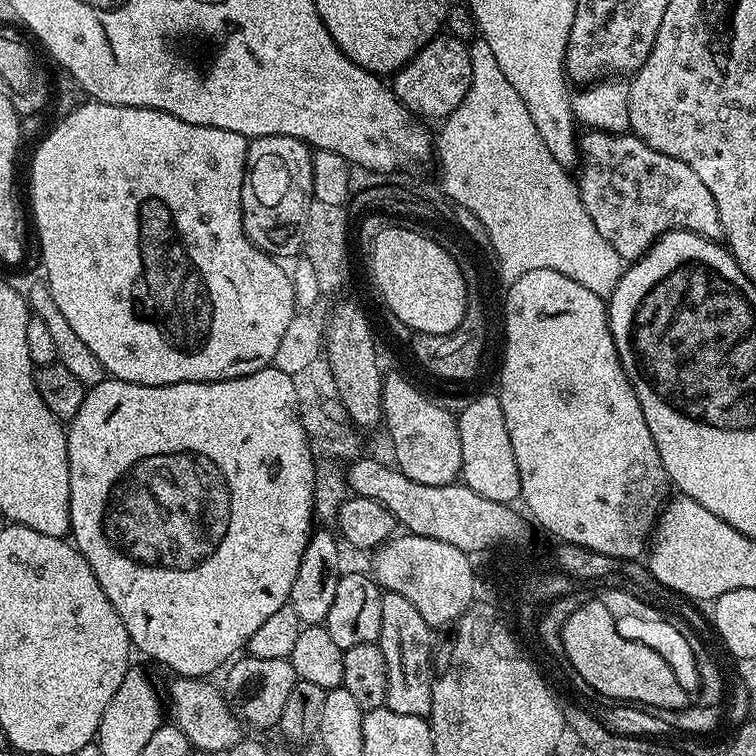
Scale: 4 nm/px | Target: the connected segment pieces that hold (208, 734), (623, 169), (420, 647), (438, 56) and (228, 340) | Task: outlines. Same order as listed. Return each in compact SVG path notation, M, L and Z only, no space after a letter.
M176 676L166 692L166 708L170 713L171 723L177 724L186 734L193 749L204 752L223 754L230 746L242 739L242 721L224 699L224 693L216 688L208 678L199 676Z
M585 131L578 140L579 168L582 206L586 206L590 222L598 226L598 234L618 250L625 262L645 256L652 243L666 232L687 230L711 240L724 235L718 202L698 174L686 162L646 146L635 134Z
M384 592L382 595L382 630L378 641L382 658L386 658L388 689L386 707L394 714L411 716L432 715L432 682L434 679L434 629L418 614L414 602L402 598L402 594Z
M437 34L410 62L406 62L390 80L392 92L416 116L440 116L446 118L466 98L472 81L472 63L468 53L469 45L458 37Z
M87 102L74 110L70 115L55 121L52 133L41 142L32 156L32 216L36 219L36 232L40 235L40 256L44 259L44 268L48 271L46 283L50 294L54 298L58 310L70 322L70 327L94 350L94 358L102 362L105 373L109 377L125 380L131 384L142 386L162 386L163 384L181 384L182 382L208 382L210 380L233 380L246 374L254 374L258 370L269 367L273 363L277 353L277 345L281 345L282 336L291 320L297 316L296 299L294 298L294 280L283 268L281 261L274 255L268 255L262 249L258 249L248 240L243 230L242 220L242 186L244 171L247 166L247 152L250 143L249 137L242 134L234 134L234 130L218 130L214 126L198 126L190 122L182 122L182 118L174 118L165 112L159 112L153 108L131 108L130 106L118 106L117 104L101 104L99 102Z

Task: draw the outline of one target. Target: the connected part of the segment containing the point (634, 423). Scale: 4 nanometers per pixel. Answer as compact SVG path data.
M530 270L526 274L522 274L522 278L511 281L507 285L506 293L512 297L508 300L508 321L506 321L506 366L504 367L504 397L500 399L502 406L502 414L506 418L506 430L510 434L510 446L514 446L514 462L518 462L518 474L520 475L520 500L522 504L532 511L531 519L541 524L548 532L553 532L557 536L557 541L567 542L569 544L577 544L578 546L586 546L590 550L598 550L598 554L606 554L613 556L614 559L627 562L635 556L643 557L646 549L649 547L650 537L653 528L656 527L660 513L670 496L670 481L666 474L666 466L662 466L662 458L658 454L658 446L654 446L654 438L650 438L650 426L646 426L646 417L642 415L642 406L638 402L638 394L634 394L634 386L630 382L630 378L626 374L626 370L622 366L622 362L618 358L618 350L614 346L614 338L610 330L610 322L608 321L608 305L598 294L594 294L590 290L586 290L586 286L578 286L578 282L574 282L574 278L566 278L566 274L558 274L558 270Z

